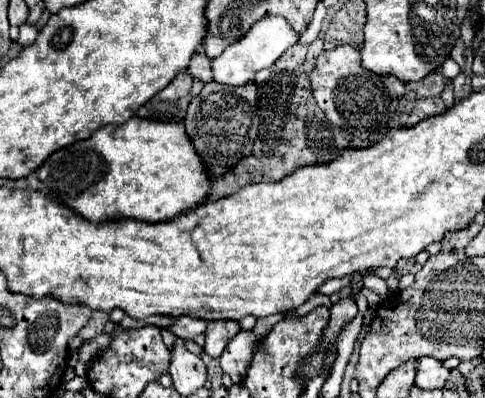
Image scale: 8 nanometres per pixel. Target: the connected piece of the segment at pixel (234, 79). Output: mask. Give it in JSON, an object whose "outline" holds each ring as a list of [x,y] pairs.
{"outline":[[[266,16],[260,22],[256,22],[242,40],[230,44],[220,56],[210,60],[212,76],[220,84],[244,86],[246,82],[254,80],[258,70],[270,68],[274,64],[274,60],[278,60],[288,46],[296,44],[296,40],[298,40],[298,34],[292,30],[292,26],[282,16]]]}

